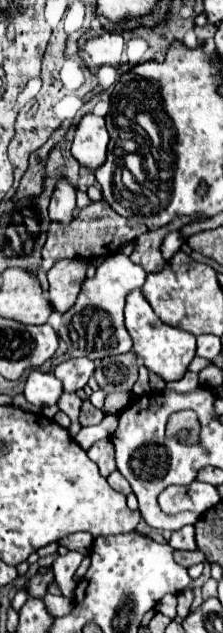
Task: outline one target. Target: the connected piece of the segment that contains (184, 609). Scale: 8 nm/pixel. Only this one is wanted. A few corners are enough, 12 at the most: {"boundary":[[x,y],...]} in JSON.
{"boundary":[[192,589],[178,595],[178,615],[186,617],[192,605]]}

